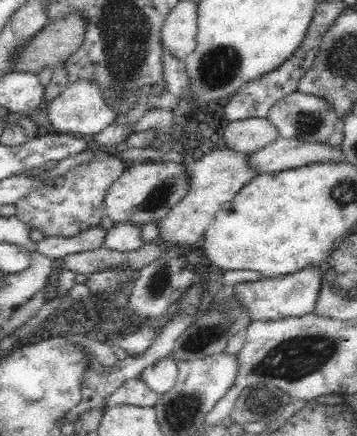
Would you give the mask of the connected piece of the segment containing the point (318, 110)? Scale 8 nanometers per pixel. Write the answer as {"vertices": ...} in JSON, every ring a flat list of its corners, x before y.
{"vertices":[[294,93,286,95,278,100,266,115,268,121,276,126,278,135,284,139,297,139,306,143,322,143,332,135,334,125,339,122,339,117,332,110,332,106,328,106,324,99,315,97,314,95,306,95]]}

